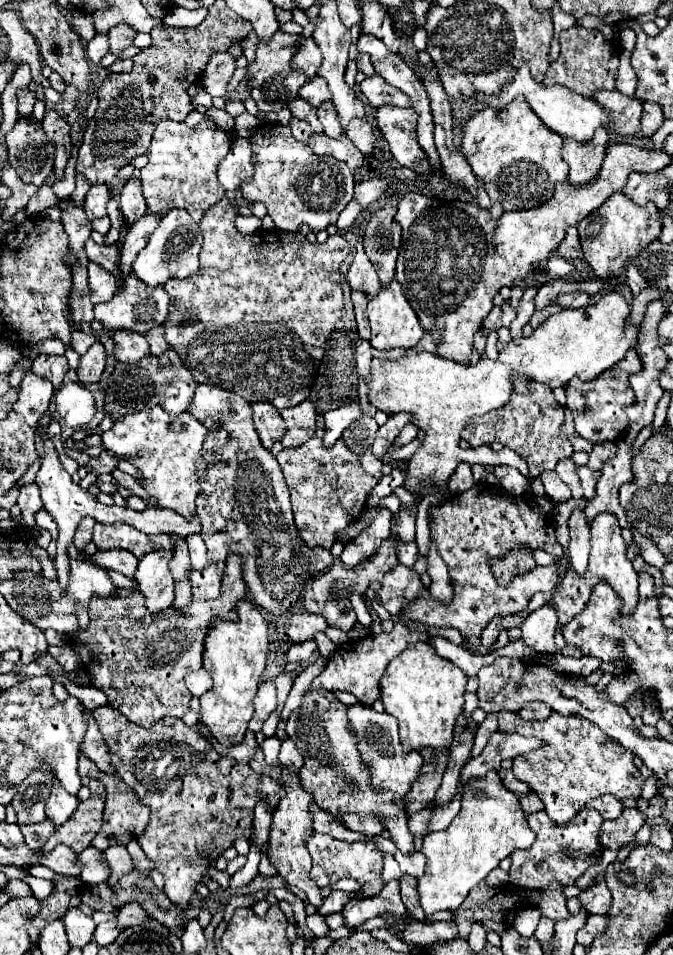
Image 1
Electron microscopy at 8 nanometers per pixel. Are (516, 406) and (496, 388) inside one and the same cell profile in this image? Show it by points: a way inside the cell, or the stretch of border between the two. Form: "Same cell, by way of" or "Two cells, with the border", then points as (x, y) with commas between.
Two cells, with the border (485, 415), (492, 410), (501, 409), (509, 401), (513, 390), (512, 376), (524, 376)

